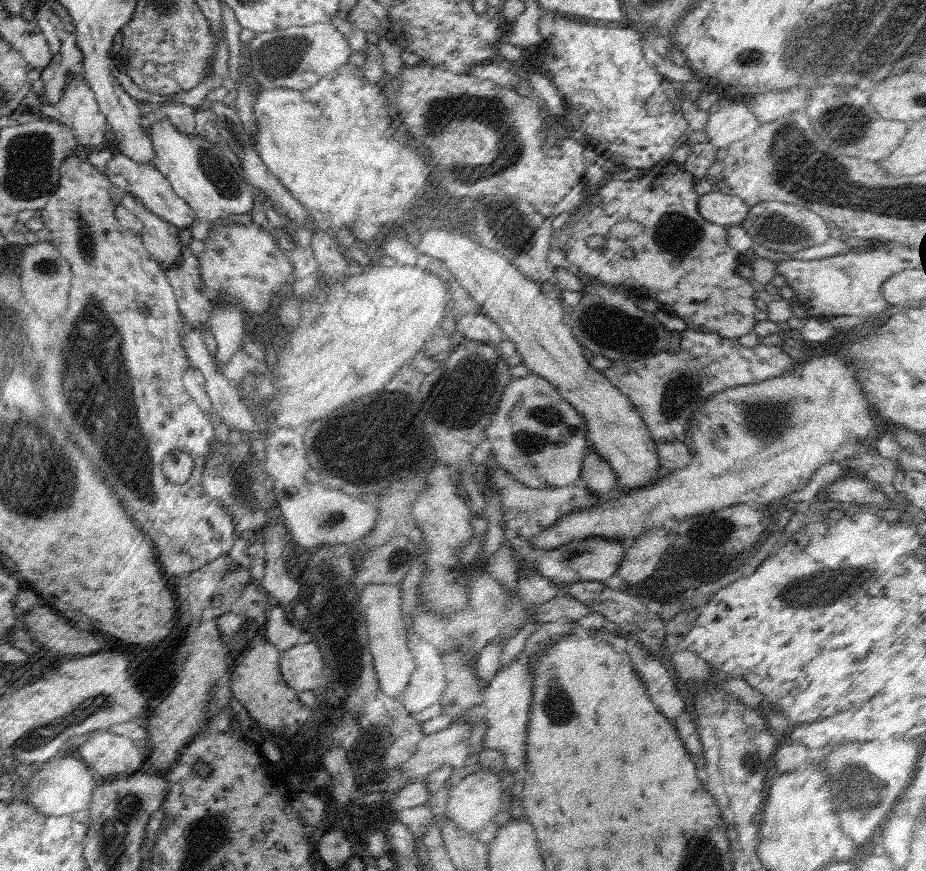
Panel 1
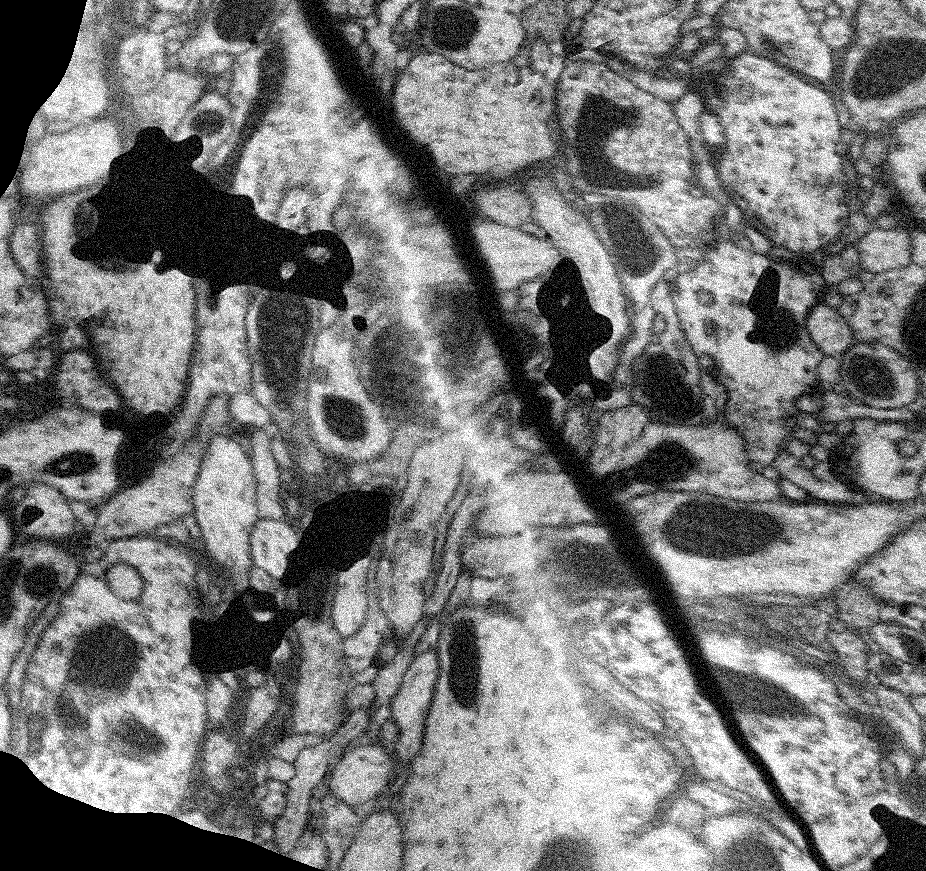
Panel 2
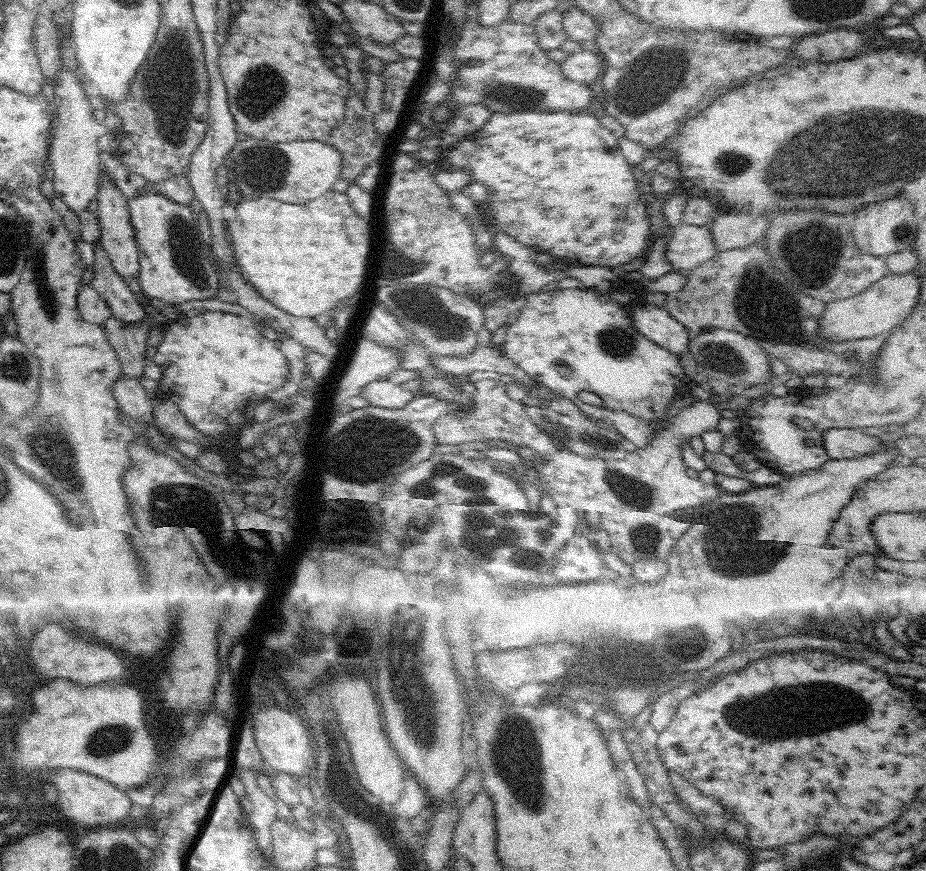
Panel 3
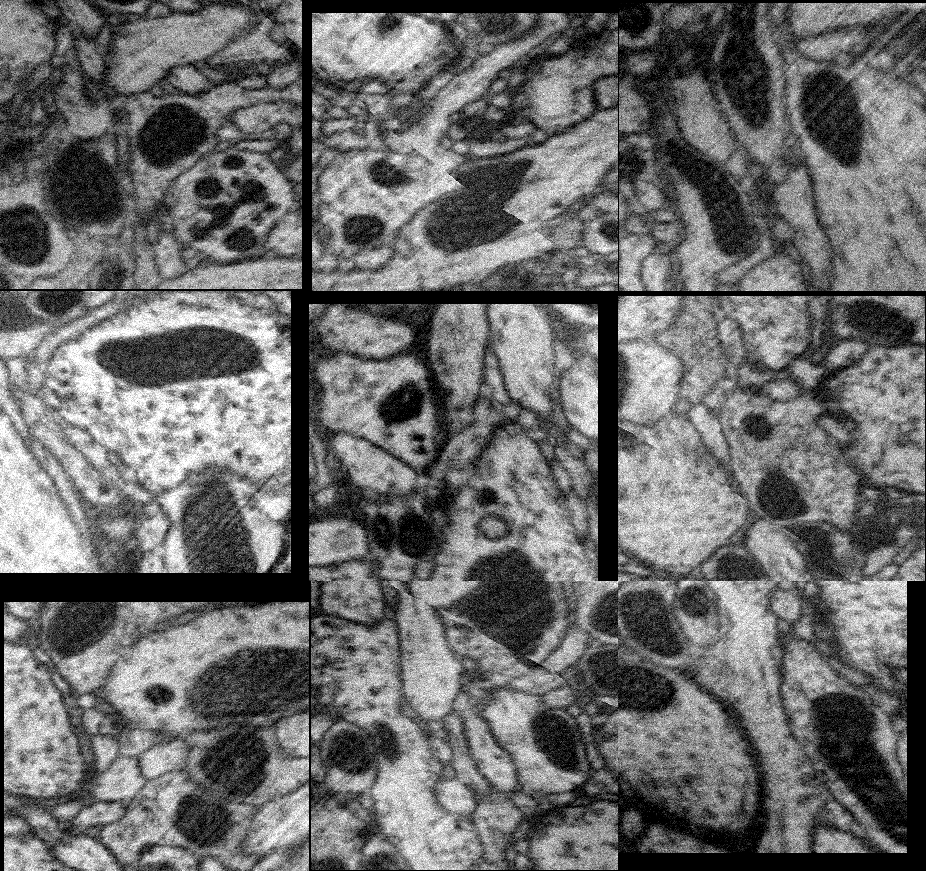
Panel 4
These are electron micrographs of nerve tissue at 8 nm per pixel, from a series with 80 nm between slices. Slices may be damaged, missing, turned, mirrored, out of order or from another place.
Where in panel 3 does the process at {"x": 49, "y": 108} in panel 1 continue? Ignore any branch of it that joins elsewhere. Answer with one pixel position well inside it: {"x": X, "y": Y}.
{"x": 76, "y": 156}

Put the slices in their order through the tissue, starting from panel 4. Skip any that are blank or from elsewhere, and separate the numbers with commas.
4, 3, 2, 1

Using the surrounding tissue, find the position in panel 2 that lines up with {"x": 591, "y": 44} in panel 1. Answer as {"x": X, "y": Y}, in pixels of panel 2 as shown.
{"x": 786, "y": 100}

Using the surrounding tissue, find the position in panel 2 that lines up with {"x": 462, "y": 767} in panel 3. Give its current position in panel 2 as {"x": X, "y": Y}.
{"x": 415, "y": 635}

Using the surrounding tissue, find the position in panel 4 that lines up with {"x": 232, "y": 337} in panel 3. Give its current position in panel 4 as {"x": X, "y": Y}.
{"x": 614, "y": 827}

